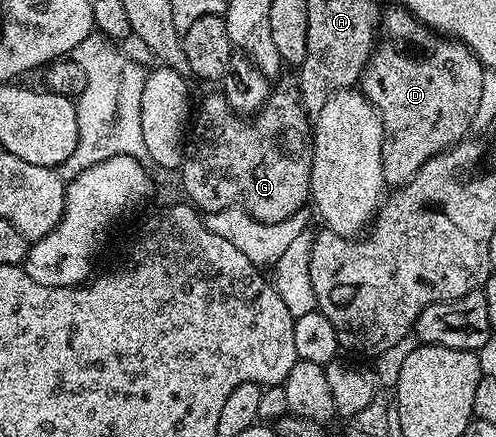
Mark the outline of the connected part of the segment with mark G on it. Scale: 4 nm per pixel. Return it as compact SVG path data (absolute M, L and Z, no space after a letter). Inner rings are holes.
M275 88L268 97L266 104L263 105L257 113L253 114L249 119L239 115L232 106L227 103L221 92L216 91L211 97L206 97L202 102L197 102L196 108L192 113L192 124L188 129L188 140L185 142L182 151L182 163L180 166L180 174L182 173L182 189L187 193L189 204L197 207L203 214L215 213L216 211L224 211L225 209L239 209L248 215L252 215L252 219L260 219L264 223L280 223L284 219L288 219L292 215L303 212L304 206L310 201L310 155L312 152L312 117L306 112L306 108L302 105L302 98L299 90L278 89Z

